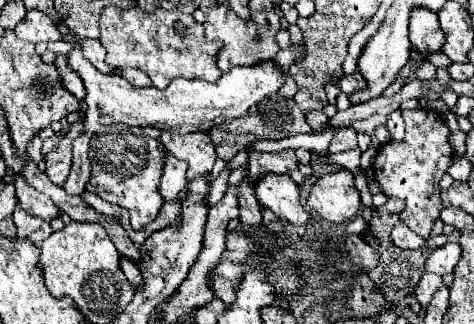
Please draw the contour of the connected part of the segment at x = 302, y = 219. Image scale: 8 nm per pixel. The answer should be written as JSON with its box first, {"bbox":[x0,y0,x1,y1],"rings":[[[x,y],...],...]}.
{"bbox":[257,175,311,225],"rings":[[[265,175],[259,179],[257,187],[257,201],[259,205],[271,209],[277,217],[285,219],[291,225],[307,225],[311,215],[299,201],[299,187],[289,175]]]}

